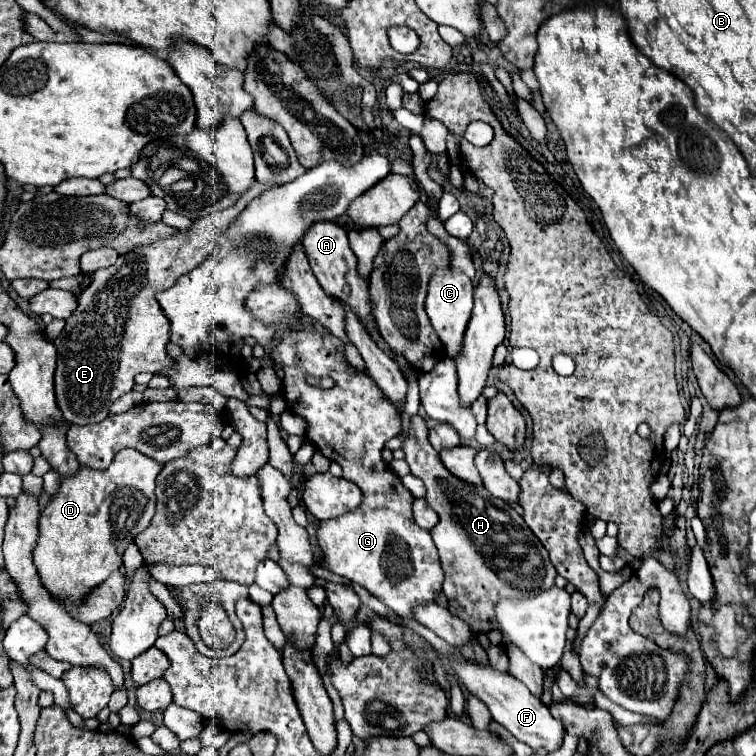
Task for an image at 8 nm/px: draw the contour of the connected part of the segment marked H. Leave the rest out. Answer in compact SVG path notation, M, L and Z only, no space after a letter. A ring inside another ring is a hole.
M412 421L404 453L410 473L424 481L426 501L440 517L440 523L430 531L430 535L438 547L444 571L442 593L448 597L448 611L452 615L466 621L476 635L482 631L486 633L496 629L496 601L552 587L556 569L548 559L548 551L524 523L522 515L498 497L492 497L484 485L468 483L444 469L426 435L426 423Z

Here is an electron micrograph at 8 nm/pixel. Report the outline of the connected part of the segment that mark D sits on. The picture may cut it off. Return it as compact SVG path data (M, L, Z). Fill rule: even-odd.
M122 449L106 471L96 471L82 465L74 475L64 475L60 479L58 493L50 497L48 505L40 513L40 537L34 551L34 565L42 579L42 585L52 595L68 595L74 601L80 601L92 587L108 579L110 573L118 571L122 565L124 549L142 533L154 515L154 481L162 465L152 457L138 453L136 449Z

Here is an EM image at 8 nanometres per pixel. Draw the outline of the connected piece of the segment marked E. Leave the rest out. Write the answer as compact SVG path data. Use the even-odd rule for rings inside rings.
M254 181L252 187L244 195L240 195L240 199L232 207L196 219L188 231L176 231L172 237L158 239L150 245L138 245L136 249L120 255L108 269L98 269L92 275L92 283L78 297L76 311L66 321L64 331L54 339L54 345L58 349L58 367L54 373L56 403L66 421L70 421L72 425L100 423L108 417L110 405L134 387L134 377L138 373L150 371L156 375L174 365L174 359L166 351L166 345L170 341L170 321L168 317L164 317L156 295L174 285L180 275L192 271L198 263L202 263L214 251L214 237L222 235L228 229L228 225L246 209L244 205L272 187L274 185L270 183Z

